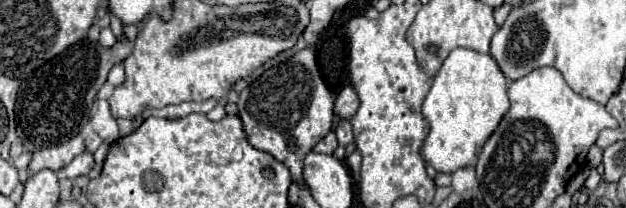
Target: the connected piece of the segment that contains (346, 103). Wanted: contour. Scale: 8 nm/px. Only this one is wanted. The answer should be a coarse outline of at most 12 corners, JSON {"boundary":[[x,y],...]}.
{"boundary":[[345,86],[335,100],[335,114],[351,118],[359,108],[353,86]]}

